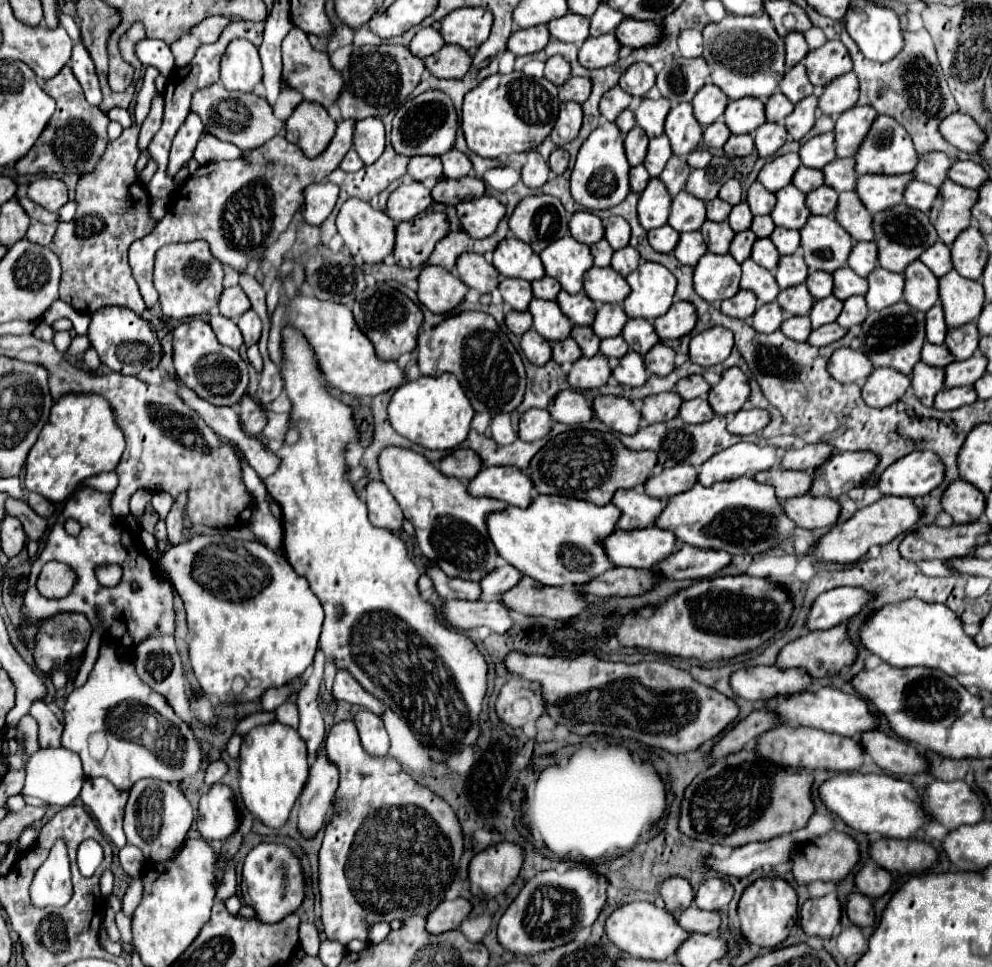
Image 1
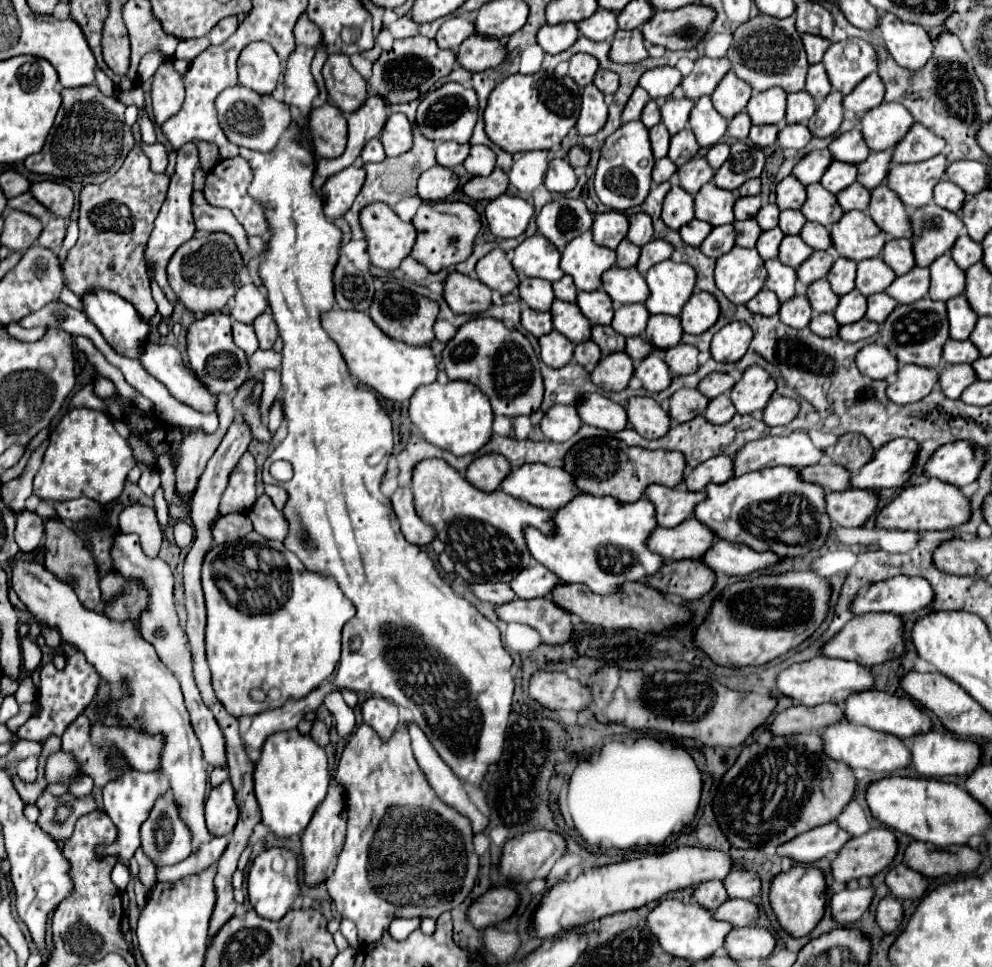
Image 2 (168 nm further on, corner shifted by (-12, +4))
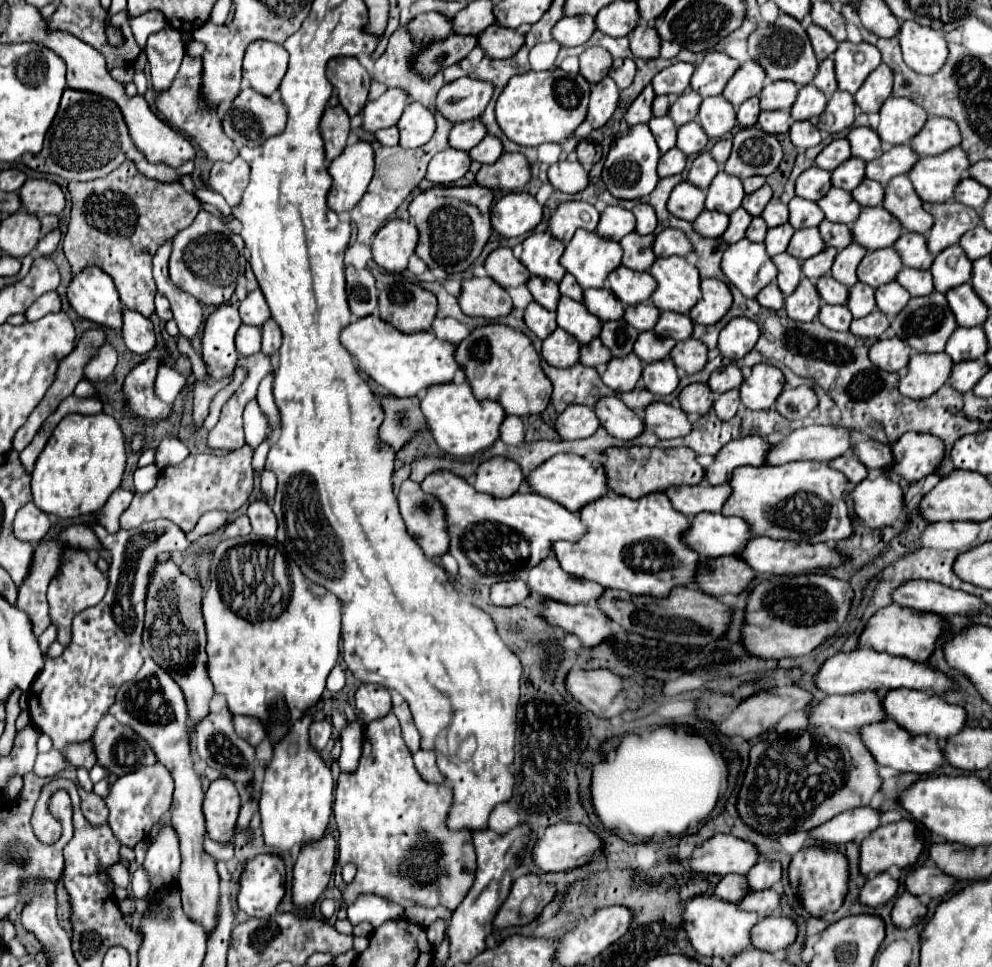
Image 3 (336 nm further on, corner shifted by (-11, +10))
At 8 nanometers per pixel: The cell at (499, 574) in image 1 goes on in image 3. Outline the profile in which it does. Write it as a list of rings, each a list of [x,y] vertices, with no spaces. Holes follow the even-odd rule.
[[[545,557],[539,565],[529,569],[527,585],[531,593],[539,593],[543,597],[563,601],[569,605],[593,603],[605,591],[605,587],[601,587],[595,581],[585,581],[567,575],[559,567],[555,557]]]

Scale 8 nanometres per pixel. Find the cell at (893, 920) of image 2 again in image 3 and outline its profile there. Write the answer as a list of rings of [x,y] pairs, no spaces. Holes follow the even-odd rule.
[[[909,891],[901,893],[891,909],[891,921],[897,929],[909,929],[913,927],[921,917],[925,917],[927,907]]]

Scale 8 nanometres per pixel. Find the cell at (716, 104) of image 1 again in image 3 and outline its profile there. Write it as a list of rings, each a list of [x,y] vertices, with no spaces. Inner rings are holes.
[[[745,61],[735,75],[727,81],[723,89],[723,97],[737,109],[741,103],[745,103],[749,97],[759,95],[759,91],[765,85],[765,71],[759,67],[759,63]]]

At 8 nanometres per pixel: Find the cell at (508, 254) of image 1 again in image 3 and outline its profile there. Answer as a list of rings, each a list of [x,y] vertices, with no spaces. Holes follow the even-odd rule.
[[[549,231],[533,233],[523,241],[521,263],[529,269],[531,275],[559,283],[565,275],[565,269],[559,263],[563,251],[565,245],[559,239],[555,239]]]

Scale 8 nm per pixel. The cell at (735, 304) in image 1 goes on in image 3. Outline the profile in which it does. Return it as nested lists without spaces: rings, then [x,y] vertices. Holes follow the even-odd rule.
[[[771,281],[767,287],[763,287],[755,299],[759,305],[769,307],[769,309],[781,309],[783,307],[783,293],[779,291],[775,281]]]

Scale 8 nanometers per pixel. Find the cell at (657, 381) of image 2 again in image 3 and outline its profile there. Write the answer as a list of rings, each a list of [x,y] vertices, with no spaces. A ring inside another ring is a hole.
[[[661,359],[647,363],[643,367],[643,383],[655,395],[669,395],[677,389],[679,377],[671,359]]]

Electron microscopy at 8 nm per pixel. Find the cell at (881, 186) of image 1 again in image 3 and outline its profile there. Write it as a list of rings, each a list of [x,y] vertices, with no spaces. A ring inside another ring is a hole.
[[[961,147],[947,149],[941,155],[921,157],[907,177],[913,183],[915,193],[921,201],[949,201],[953,197],[953,189],[969,167],[967,153]]]

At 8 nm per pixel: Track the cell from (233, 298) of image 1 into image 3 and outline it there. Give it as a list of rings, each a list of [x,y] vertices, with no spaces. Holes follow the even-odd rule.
[[[259,289],[249,291],[247,297],[239,303],[239,315],[245,325],[257,325],[257,327],[261,327],[271,317],[267,301],[263,299],[263,293]]]

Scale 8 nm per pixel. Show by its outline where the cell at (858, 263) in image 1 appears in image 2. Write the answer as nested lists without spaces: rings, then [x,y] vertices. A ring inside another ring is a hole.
[[[890,239],[884,245],[882,259],[894,269],[896,275],[904,275],[916,267],[916,259],[912,257],[912,241],[910,239]]]

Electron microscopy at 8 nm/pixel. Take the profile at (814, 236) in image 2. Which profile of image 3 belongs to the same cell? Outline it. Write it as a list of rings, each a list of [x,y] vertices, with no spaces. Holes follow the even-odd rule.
[[[823,219],[819,223],[819,233],[821,233],[821,237],[823,237],[823,241],[825,241],[827,247],[835,247],[839,251],[853,241],[849,225],[833,223],[833,221],[827,221],[827,219]]]

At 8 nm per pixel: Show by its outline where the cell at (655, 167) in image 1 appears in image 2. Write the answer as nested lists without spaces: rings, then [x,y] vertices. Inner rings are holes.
[[[682,129],[680,133],[676,133],[676,135],[672,137],[668,157],[680,167],[680,165],[688,163],[698,151],[700,151],[700,145],[698,145],[694,133],[692,133],[690,129]]]

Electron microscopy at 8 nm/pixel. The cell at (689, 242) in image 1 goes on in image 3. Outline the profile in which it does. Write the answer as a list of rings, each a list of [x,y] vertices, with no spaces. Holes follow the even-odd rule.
[[[739,207],[737,211],[731,213],[731,217],[729,217],[729,225],[727,225],[725,233],[721,235],[721,239],[723,239],[727,245],[731,245],[731,243],[743,239],[743,237],[745,237],[747,223],[751,223],[751,219],[753,219],[753,217],[747,215],[747,211],[743,211],[743,207]]]

